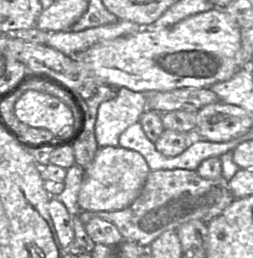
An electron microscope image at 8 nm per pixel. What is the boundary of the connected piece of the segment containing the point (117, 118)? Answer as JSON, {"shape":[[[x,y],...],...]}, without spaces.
{"shape":[[[120,87],[115,98],[99,105],[95,124],[99,148],[119,146],[121,133],[139,122],[141,115],[147,110],[148,94]]]}

